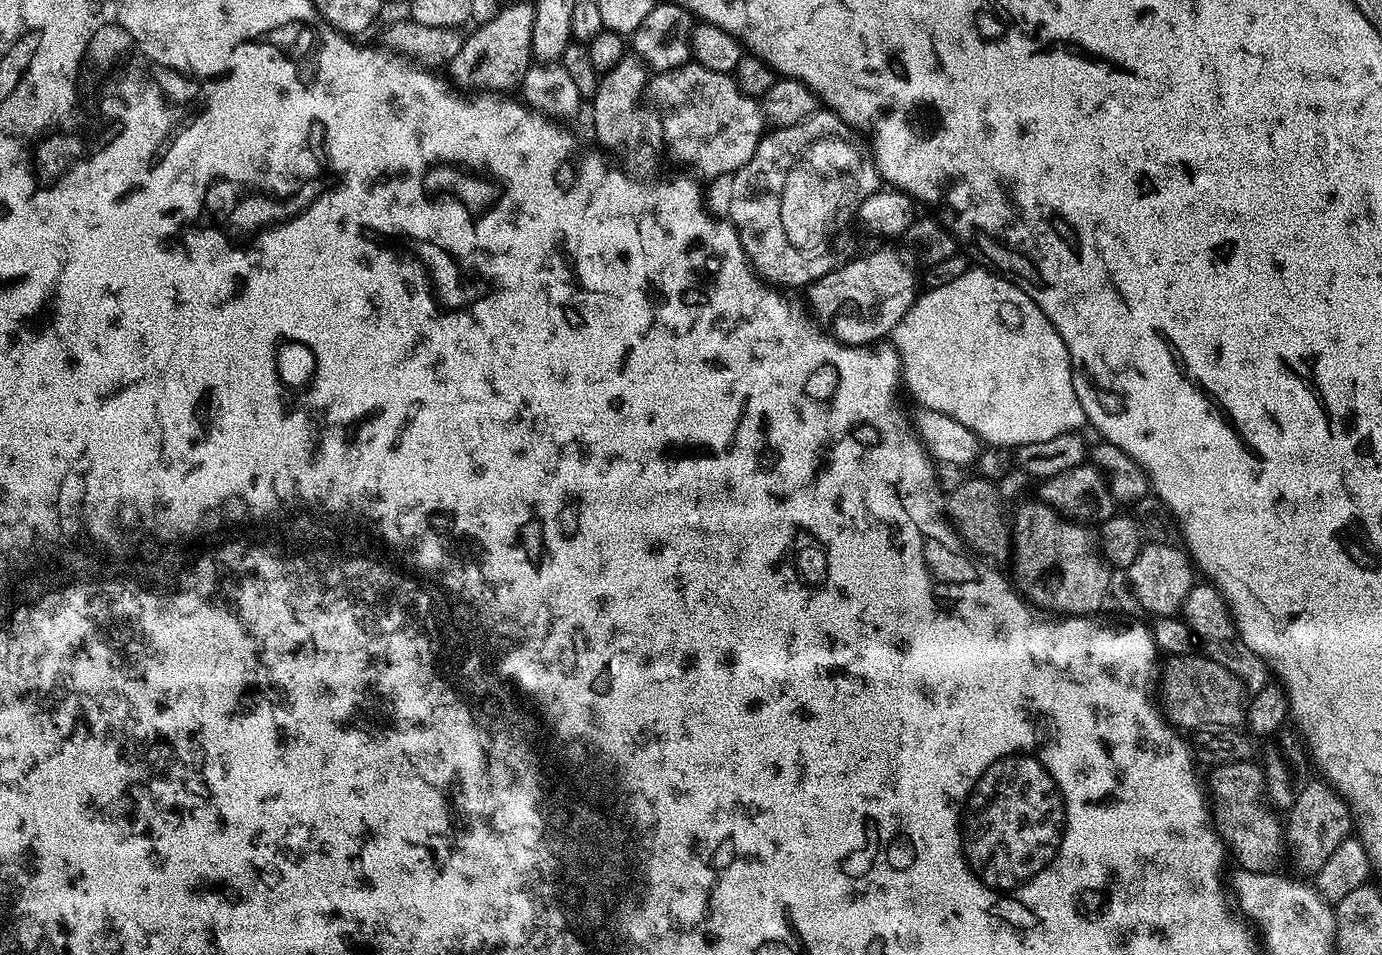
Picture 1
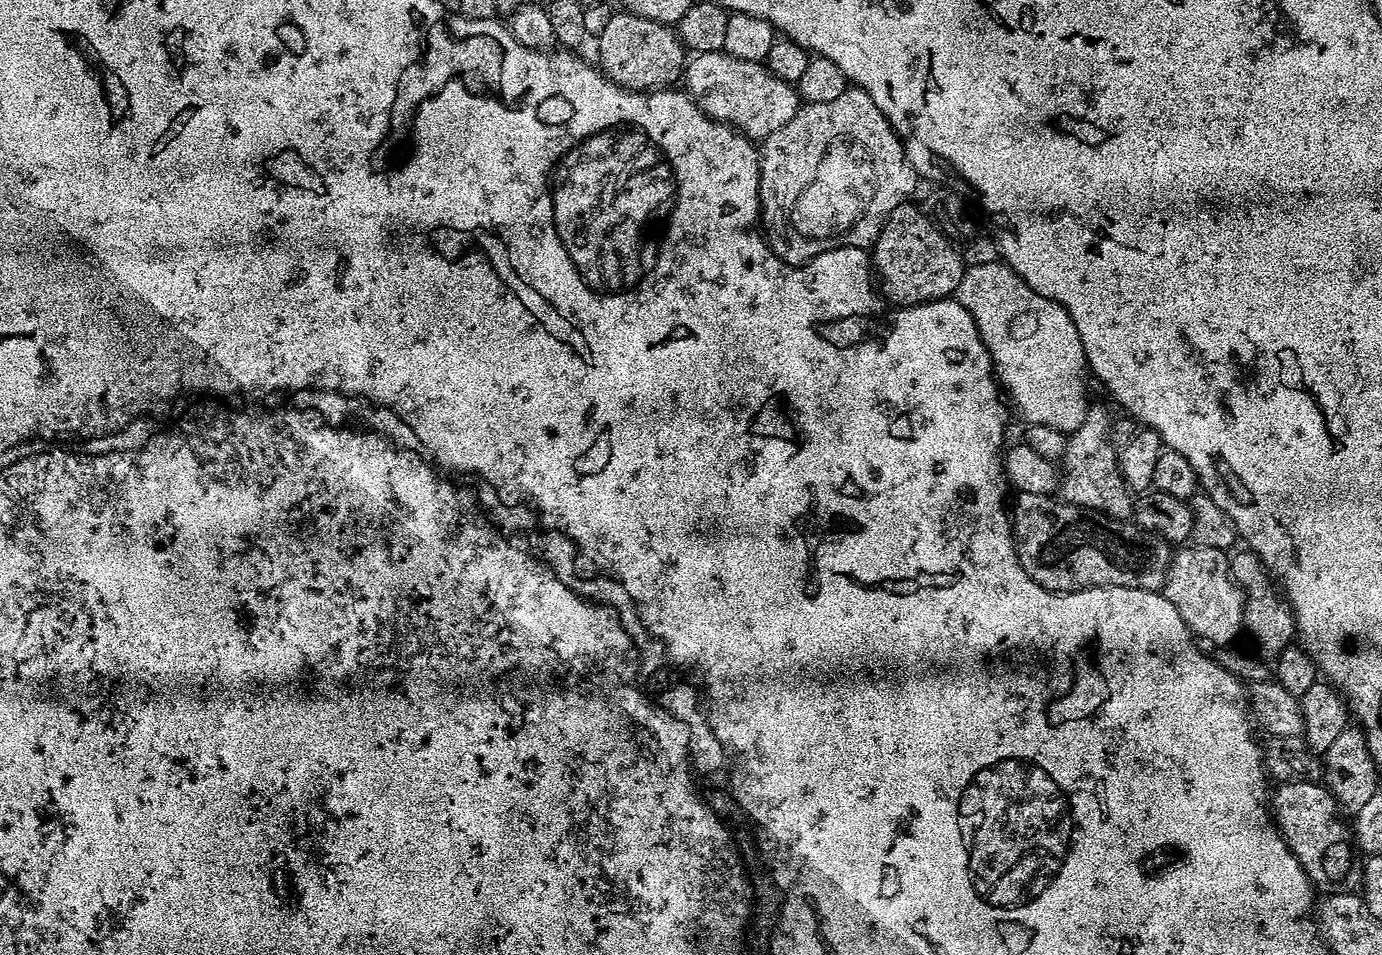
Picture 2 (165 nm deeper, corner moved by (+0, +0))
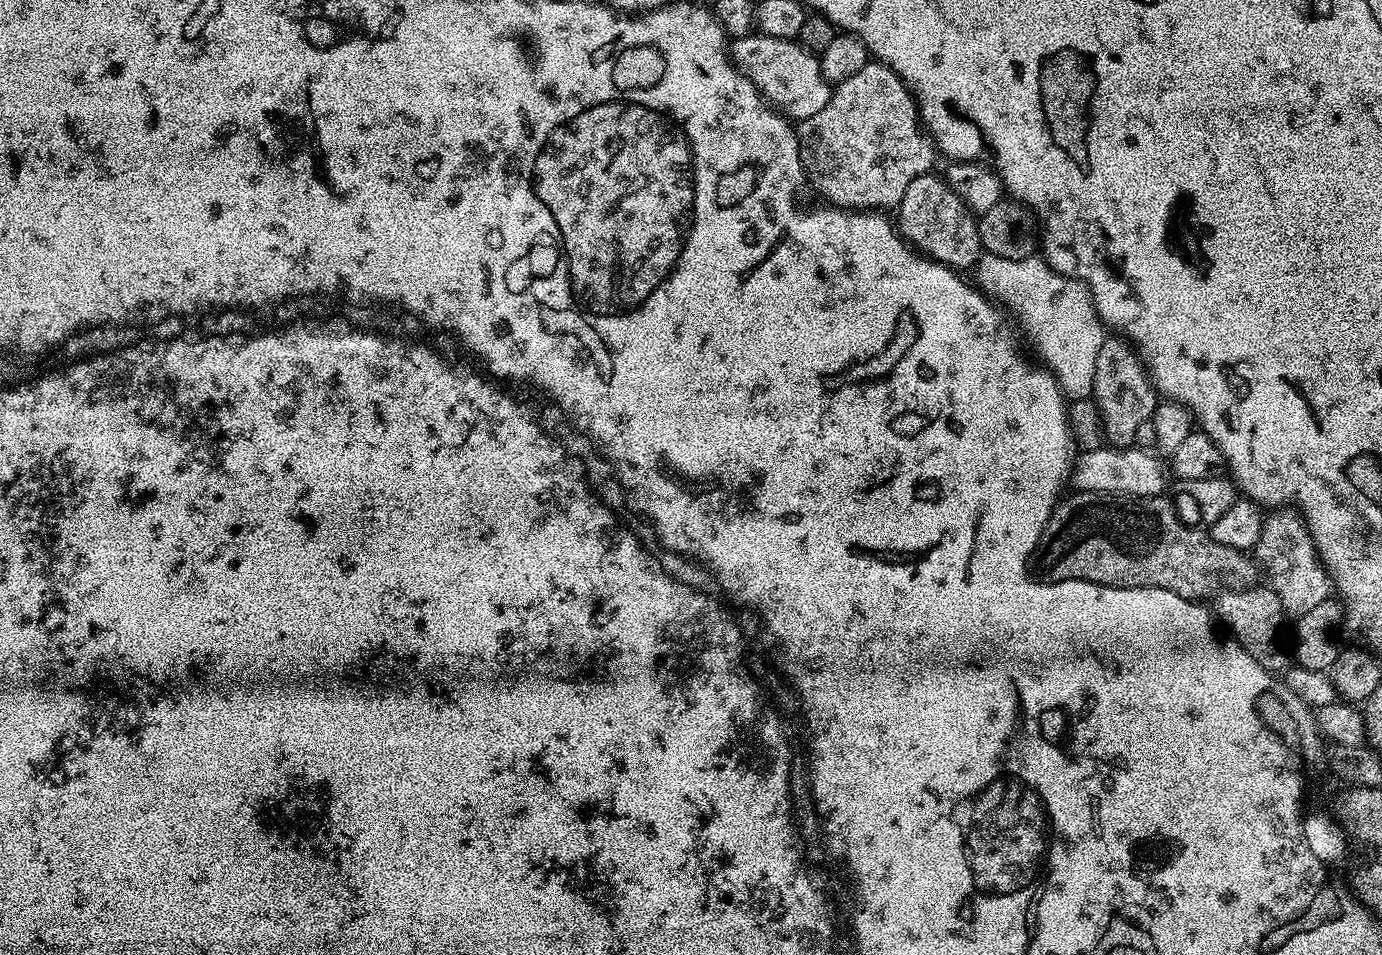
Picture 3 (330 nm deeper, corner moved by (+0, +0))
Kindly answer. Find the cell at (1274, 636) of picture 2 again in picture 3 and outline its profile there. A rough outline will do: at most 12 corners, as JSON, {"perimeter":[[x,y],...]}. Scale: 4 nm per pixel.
{"perimeter":[[1264,516],[1254,560],[1289,617],[1333,595],[1307,524]]}

